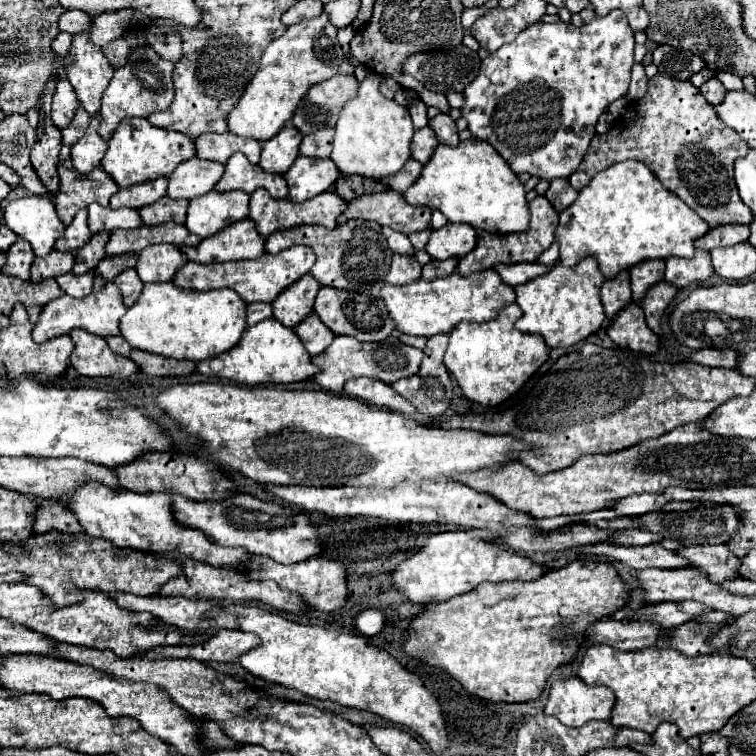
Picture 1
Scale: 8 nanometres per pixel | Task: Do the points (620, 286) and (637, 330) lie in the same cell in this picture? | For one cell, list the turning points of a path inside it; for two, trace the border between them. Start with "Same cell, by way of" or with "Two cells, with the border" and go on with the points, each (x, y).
Two cells, with the border (606, 324), (611, 323), (611, 321), (622, 310), (624, 310), (624, 308), (626, 308), (628, 304), (631, 304), (633, 301)

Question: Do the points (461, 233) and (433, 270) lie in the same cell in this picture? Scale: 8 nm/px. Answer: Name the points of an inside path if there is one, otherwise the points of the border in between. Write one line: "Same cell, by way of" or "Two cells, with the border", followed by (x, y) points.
Two cells, with the border (432, 259), (437, 261), (447, 260), (448, 258), (459, 259)

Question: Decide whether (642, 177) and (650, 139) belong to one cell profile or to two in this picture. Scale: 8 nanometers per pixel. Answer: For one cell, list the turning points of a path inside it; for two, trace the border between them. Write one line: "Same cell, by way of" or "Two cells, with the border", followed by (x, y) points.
Two cells, with the border (604, 171), (610, 166), (618, 162), (625, 162), (626, 160), (643, 162), (654, 173), (654, 176), (658, 177), (664, 188), (677, 196)

